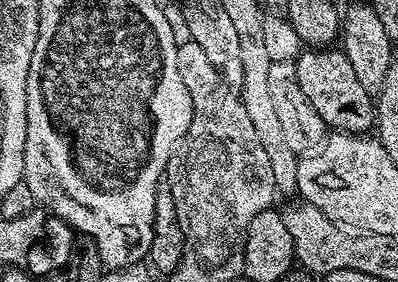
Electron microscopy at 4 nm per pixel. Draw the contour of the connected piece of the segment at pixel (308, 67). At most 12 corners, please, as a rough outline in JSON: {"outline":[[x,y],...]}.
{"outline":[[305,50],[301,92],[328,129],[370,133],[372,93],[347,54]]}

